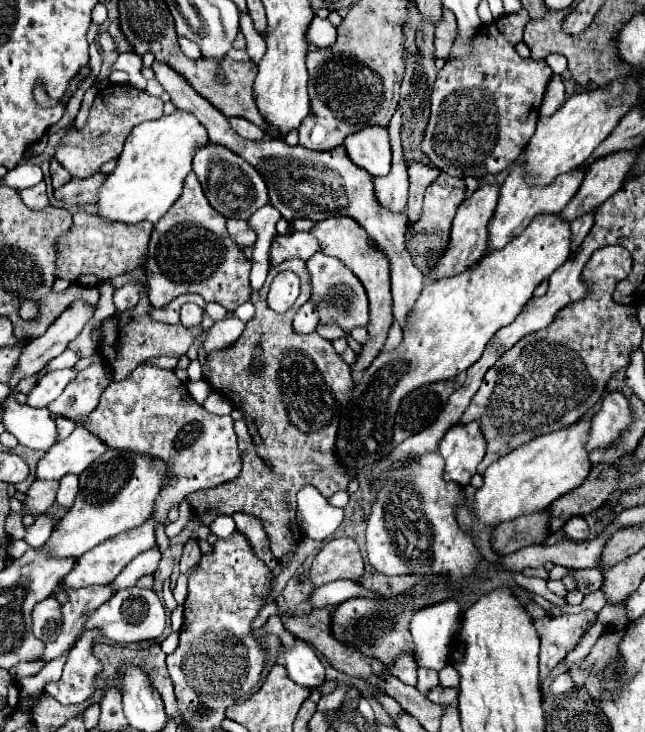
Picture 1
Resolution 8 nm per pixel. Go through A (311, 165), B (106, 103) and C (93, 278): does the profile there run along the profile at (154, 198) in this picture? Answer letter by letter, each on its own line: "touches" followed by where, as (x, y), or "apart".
A: touches (197, 119)
B: touches (134, 127)
C: touches (123, 222)

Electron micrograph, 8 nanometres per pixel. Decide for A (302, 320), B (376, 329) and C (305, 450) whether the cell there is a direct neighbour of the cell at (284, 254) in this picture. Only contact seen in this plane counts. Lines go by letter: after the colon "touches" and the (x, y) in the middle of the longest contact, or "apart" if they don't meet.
A: apart
B: touches (316, 239)
C: touches (288, 259)

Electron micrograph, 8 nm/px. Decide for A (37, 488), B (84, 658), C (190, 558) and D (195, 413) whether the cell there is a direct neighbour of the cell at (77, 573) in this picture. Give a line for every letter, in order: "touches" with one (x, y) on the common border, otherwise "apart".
A: apart
B: apart
C: apart
D: touches (154, 532)

